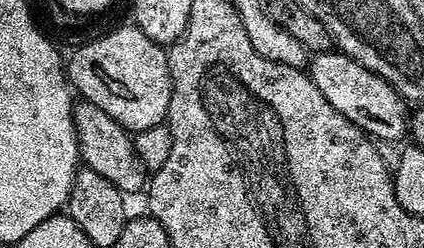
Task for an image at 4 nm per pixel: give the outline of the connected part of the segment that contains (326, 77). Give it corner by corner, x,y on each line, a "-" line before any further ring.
338,50
316,52
309,60
309,75
317,90
325,94
325,99
329,106
333,106
333,110
345,114
349,122
353,122
376,141
399,140
408,135
408,101
399,96
397,90
393,90
393,86
385,82
385,78
361,66
361,62

